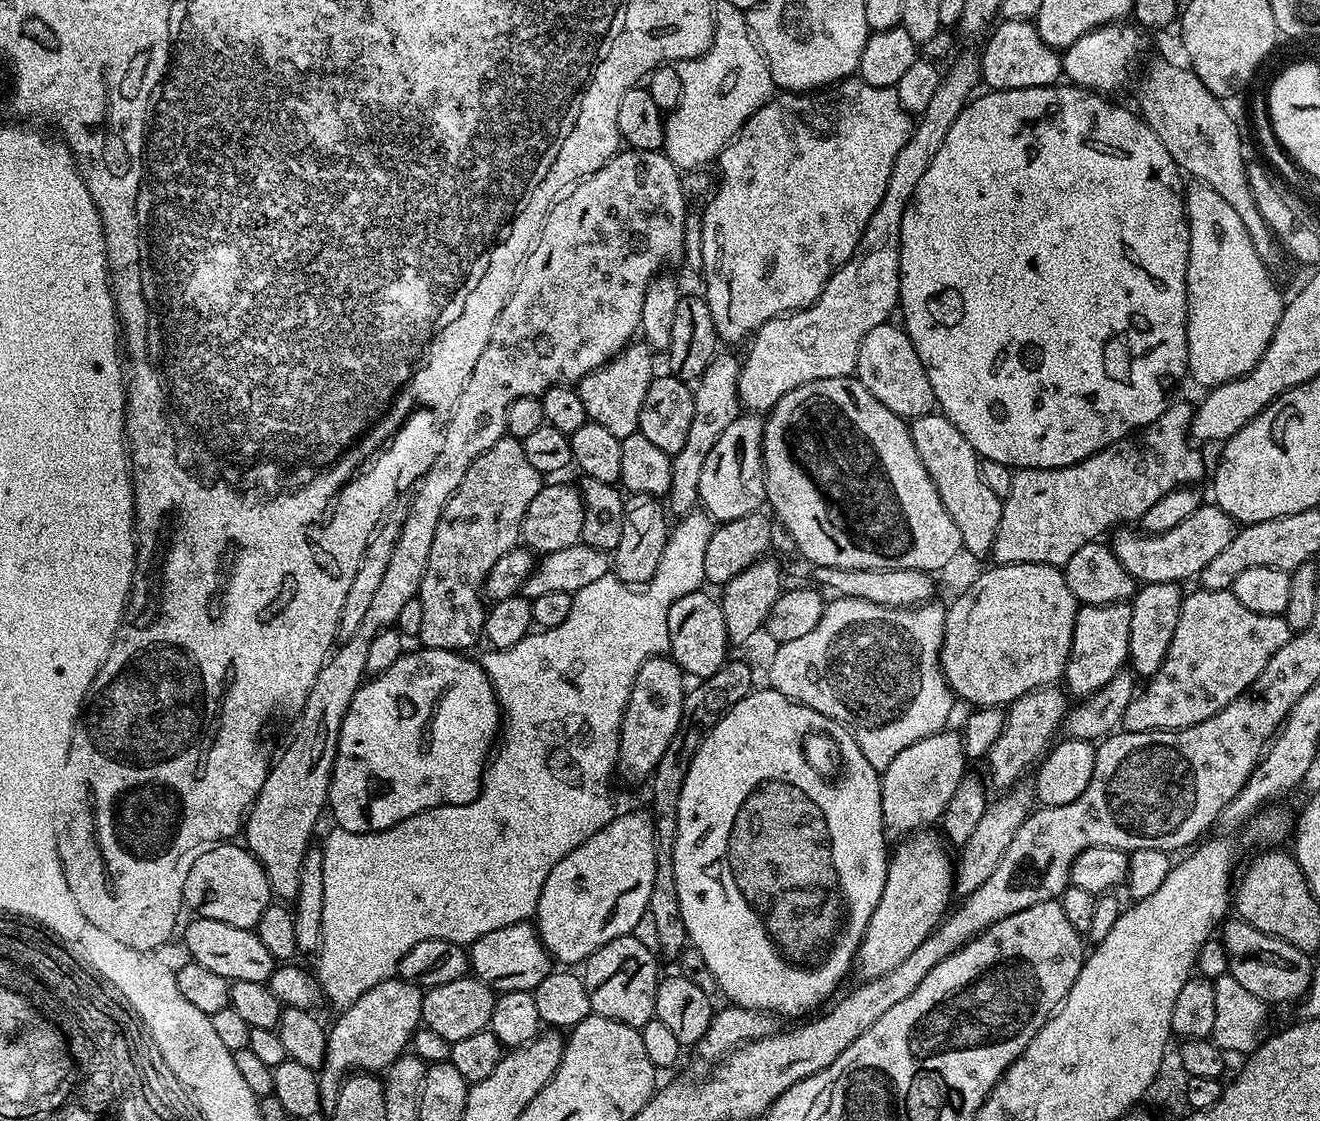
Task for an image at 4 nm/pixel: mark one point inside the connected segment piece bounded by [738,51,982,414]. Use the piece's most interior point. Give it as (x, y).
(822, 341)

